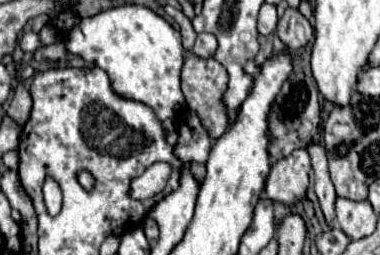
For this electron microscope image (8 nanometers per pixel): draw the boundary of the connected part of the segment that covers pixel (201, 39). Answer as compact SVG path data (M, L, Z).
M203 32L203 34L197 36L197 42L195 42L195 46L193 46L193 52L195 52L197 56L209 58L209 56L215 54L215 50L217 50L217 38L215 38L213 34Z

